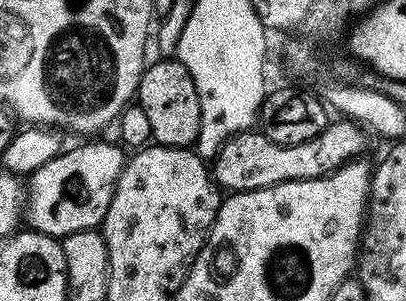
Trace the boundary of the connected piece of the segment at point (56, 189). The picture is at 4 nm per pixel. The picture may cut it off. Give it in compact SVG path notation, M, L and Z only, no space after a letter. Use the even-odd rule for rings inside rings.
M103 138L79 142L83 144L61 151L30 174L25 184L25 220L34 231L62 238L77 230L98 229L102 225L109 202L113 202L125 155L118 143L106 144L99 139Z

